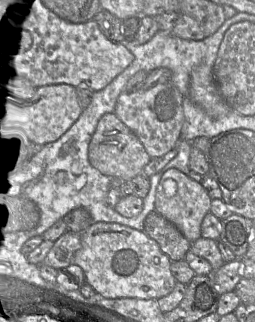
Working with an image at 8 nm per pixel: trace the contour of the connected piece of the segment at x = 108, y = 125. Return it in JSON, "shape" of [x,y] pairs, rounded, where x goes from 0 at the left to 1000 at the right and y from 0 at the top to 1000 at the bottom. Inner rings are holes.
{"shape":[[[451,348],[408,354],[384,376],[345,450],[353,509],[424,550],[518,559],[561,537],[561,522],[592,497],[541,425],[459,363]]]}

